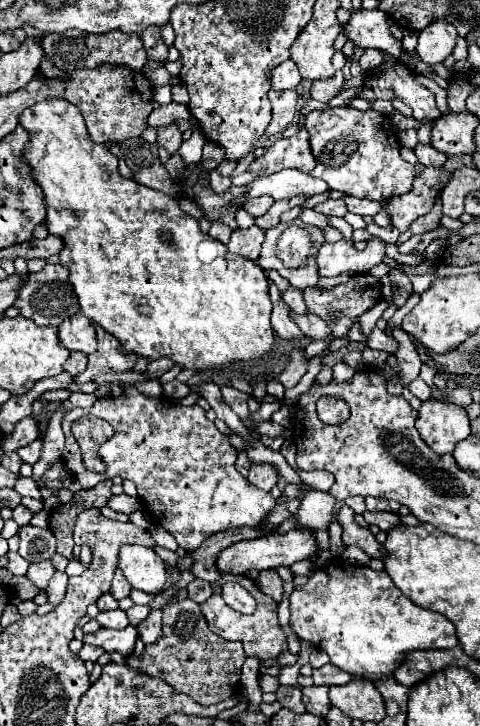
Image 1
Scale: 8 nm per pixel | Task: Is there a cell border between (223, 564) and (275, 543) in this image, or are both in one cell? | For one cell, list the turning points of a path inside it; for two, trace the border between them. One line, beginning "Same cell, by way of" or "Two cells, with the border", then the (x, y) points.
Same cell, by way of (227, 564)

